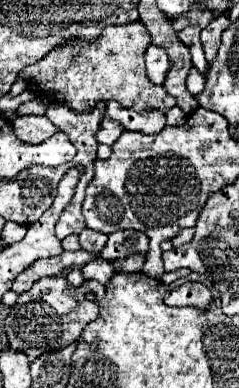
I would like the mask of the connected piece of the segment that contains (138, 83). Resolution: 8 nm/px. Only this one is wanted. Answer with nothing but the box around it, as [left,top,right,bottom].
[19,23,175,115]

